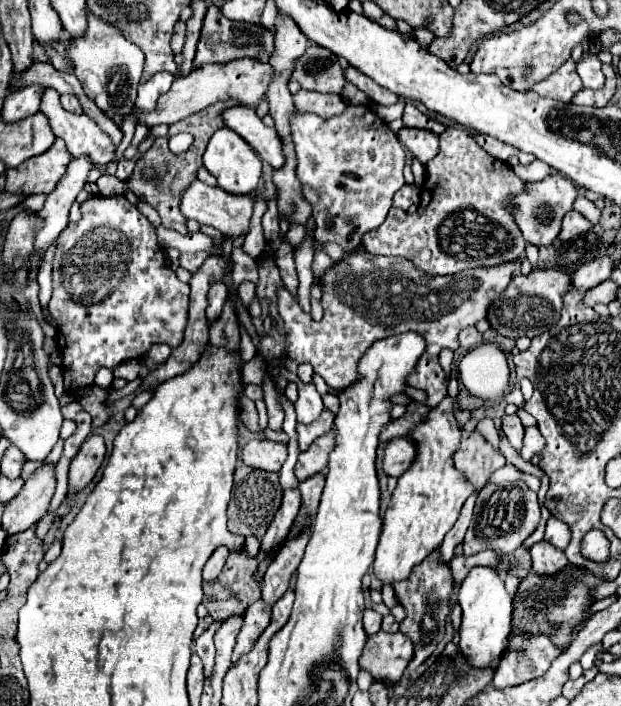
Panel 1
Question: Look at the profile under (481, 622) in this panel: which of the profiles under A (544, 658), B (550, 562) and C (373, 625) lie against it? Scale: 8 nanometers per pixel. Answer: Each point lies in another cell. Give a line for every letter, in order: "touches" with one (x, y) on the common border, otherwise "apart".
A: touches (505, 646)
B: apart
C: apart

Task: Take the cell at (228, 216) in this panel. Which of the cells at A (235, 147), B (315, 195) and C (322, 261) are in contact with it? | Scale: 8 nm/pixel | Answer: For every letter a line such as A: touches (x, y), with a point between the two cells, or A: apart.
A: touches (232, 193)
B: apart
C: apart

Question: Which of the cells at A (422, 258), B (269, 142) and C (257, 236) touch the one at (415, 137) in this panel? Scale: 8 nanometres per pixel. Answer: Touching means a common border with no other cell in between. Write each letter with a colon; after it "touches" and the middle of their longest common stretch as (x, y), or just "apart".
A: touches (437, 152)
B: apart
C: apart

